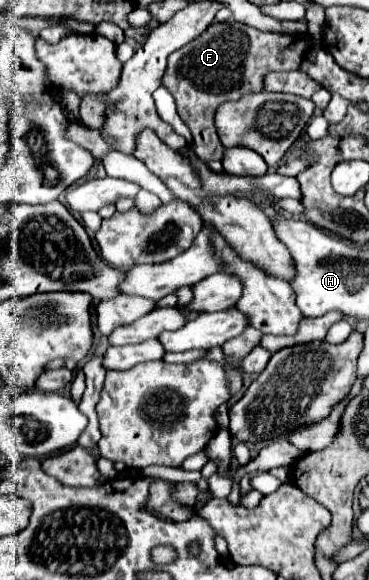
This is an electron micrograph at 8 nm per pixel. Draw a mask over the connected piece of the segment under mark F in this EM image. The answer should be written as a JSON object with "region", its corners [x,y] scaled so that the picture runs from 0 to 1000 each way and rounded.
{"region":[[[577,38],[539,66],[458,97],[458,114],[436,145],[463,159],[491,207],[523,231],[523,259],[545,276],[604,276],[604,248],[583,228],[583,186],[669,159],[713,155],[713,131],[734,121],[805,121],[843,79],[837,59],[783,62],[707,55],[653,38]]]}

